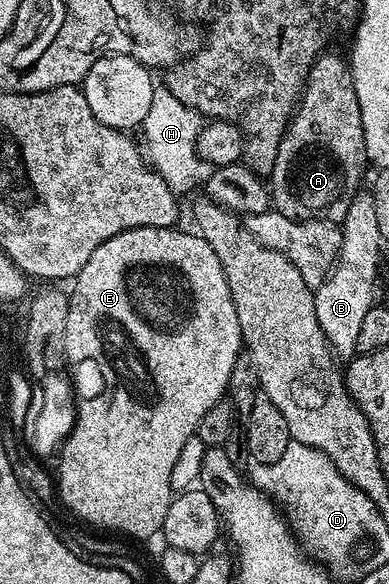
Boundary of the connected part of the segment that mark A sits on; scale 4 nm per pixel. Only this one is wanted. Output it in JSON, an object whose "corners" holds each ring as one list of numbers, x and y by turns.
{"corners":[[334,51,322,53,315,61,307,85,303,88,294,117,281,139,273,171,269,175,269,192,274,208,286,217,300,219,342,219,355,194,360,192,363,172,369,169,365,131,361,123,361,103,357,103,351,66]]}

